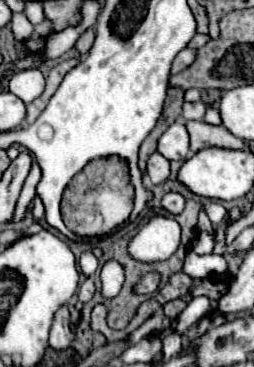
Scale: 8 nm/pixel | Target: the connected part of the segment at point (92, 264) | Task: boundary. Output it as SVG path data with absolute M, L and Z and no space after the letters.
M86 251L86 253L82 253L78 265L80 265L80 271L82 271L86 277L92 277L94 271L98 269L98 259L94 257L94 253L88 253L88 251Z

